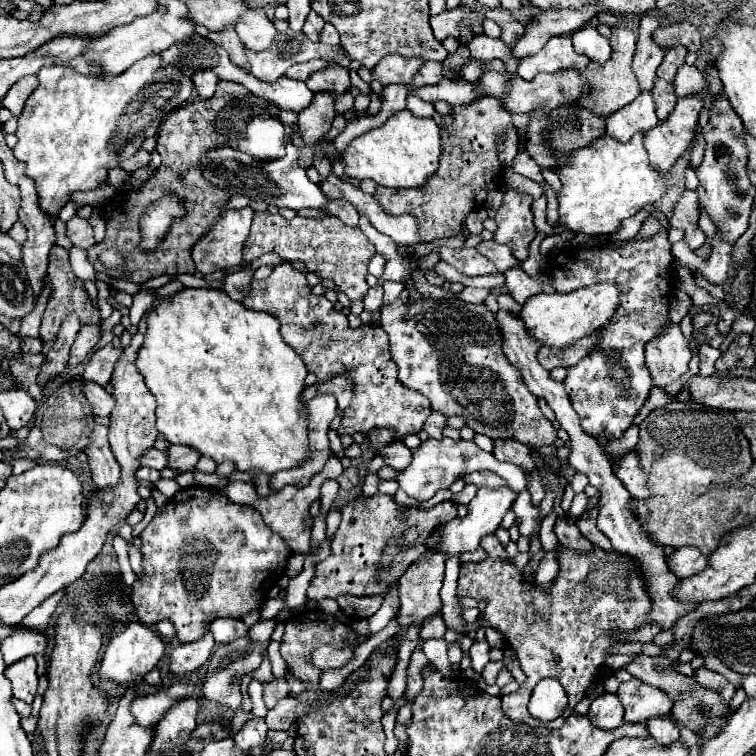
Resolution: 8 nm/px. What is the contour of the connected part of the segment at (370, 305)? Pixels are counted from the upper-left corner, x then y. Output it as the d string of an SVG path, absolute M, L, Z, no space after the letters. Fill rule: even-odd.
M381 285L371 287L363 298L364 309L370 312L379 312L383 300L384 290Z

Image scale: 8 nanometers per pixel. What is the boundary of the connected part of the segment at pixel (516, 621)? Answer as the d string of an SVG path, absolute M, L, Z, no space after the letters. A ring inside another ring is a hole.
M593 546L593 550L589 552L563 548L557 554L557 562L559 562L559 574L553 578L553 584L549 588L541 586L535 580L527 580L525 570L513 566L509 560L491 558L491 556L487 556L481 562L461 564L459 582L457 582L457 596L461 598L471 596L477 602L481 600L487 602L483 618L489 622L491 628L503 634L503 638L507 640L509 648L515 652L521 664L521 670L527 676L517 692L501 696L503 712L515 722L523 722L529 726L545 726L545 728L559 728L563 722L559 722L559 718L551 722L541 722L527 712L527 702L531 698L535 684L543 678L559 680L569 696L569 706L563 712L565 716L569 716L575 704L585 696L587 688L597 679L599 668L605 666L605 658L609 658L611 650L619 646L619 640L613 636L613 632L623 632L623 634L637 632L647 624L647 612L651 612L651 596L647 592L647 582L643 582L641 566L631 556L619 554L617 550L607 552L601 550L599 546Z

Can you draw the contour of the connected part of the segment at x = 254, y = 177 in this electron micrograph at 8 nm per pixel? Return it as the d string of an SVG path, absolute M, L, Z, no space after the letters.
M293 144L285 146L285 156L277 160L255 160L247 156L245 152L233 150L233 148L219 148L219 150L209 150L209 154L201 162L203 166L203 176L213 182L215 186L223 188L231 196L235 194L245 194L251 200L263 200L265 204L273 204L277 208L315 208L321 210L331 202L317 184L313 184L307 178L307 170L299 166L299 154Z

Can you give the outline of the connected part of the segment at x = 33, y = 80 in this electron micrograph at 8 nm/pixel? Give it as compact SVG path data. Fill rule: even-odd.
M25 76L25 78L21 78L19 82L15 82L15 84L9 88L9 92L7 92L7 96L3 98L1 104L3 104L7 110L11 110L13 118L19 118L19 112L23 112L23 106L25 106L29 94L35 90L37 84L39 84L39 82L37 82L37 76Z

